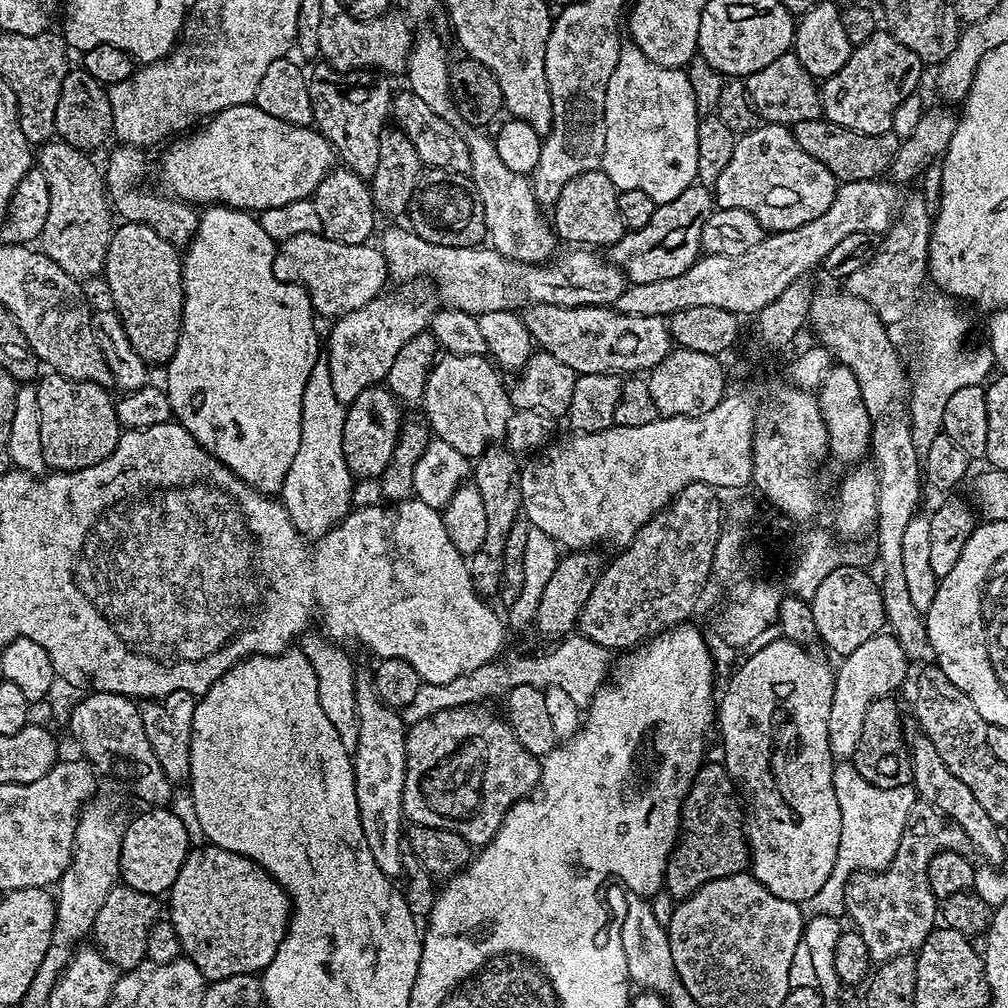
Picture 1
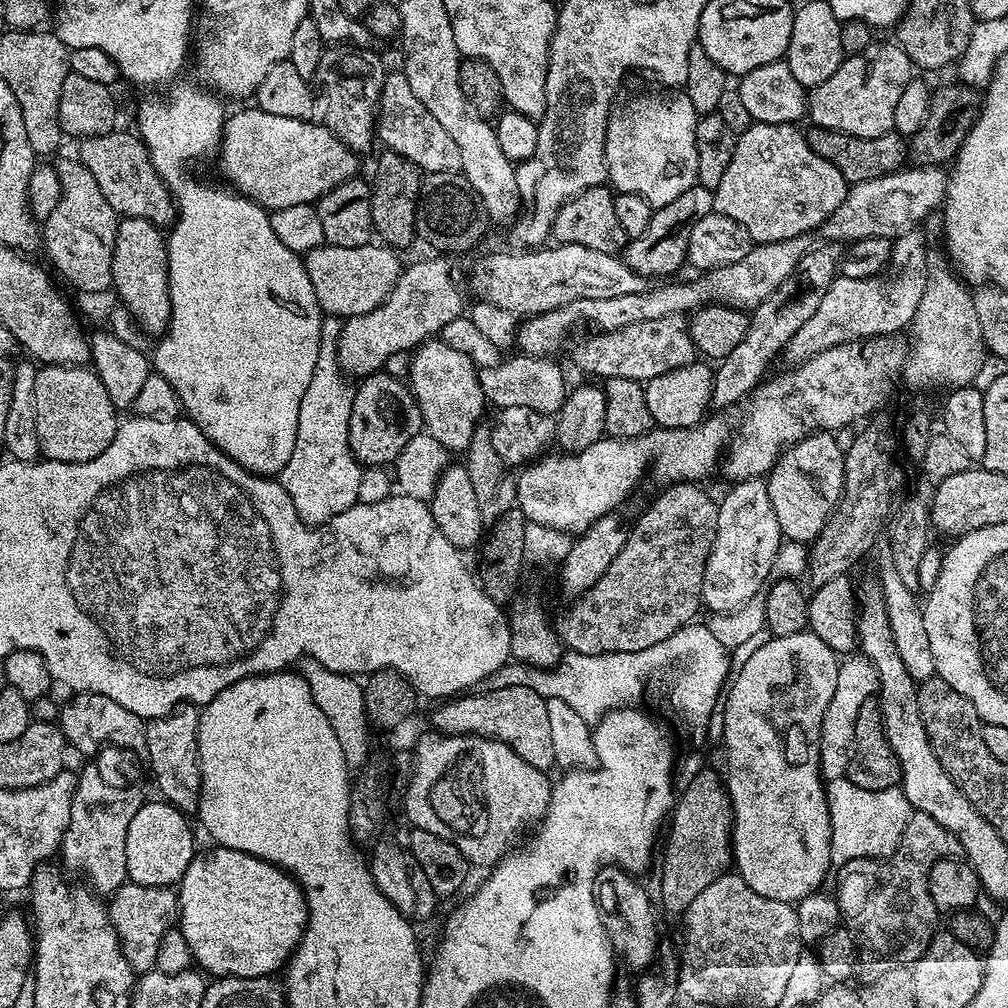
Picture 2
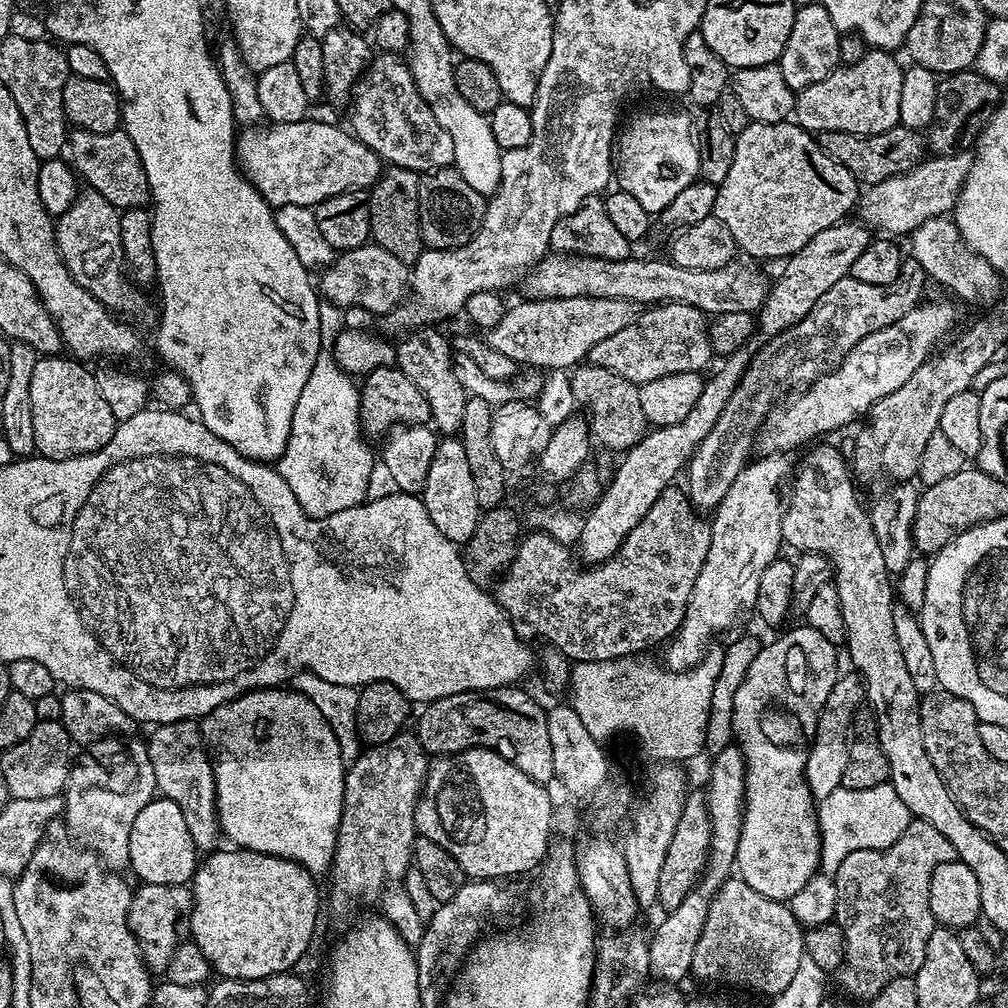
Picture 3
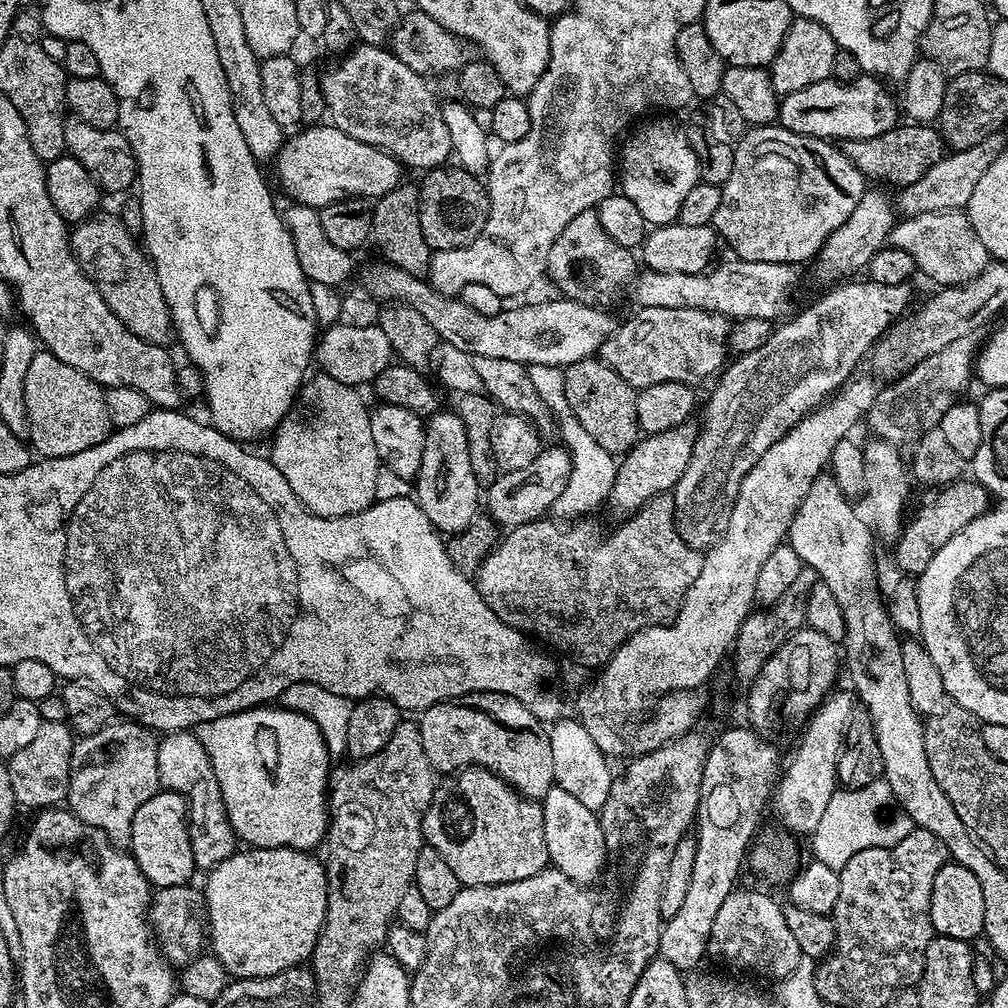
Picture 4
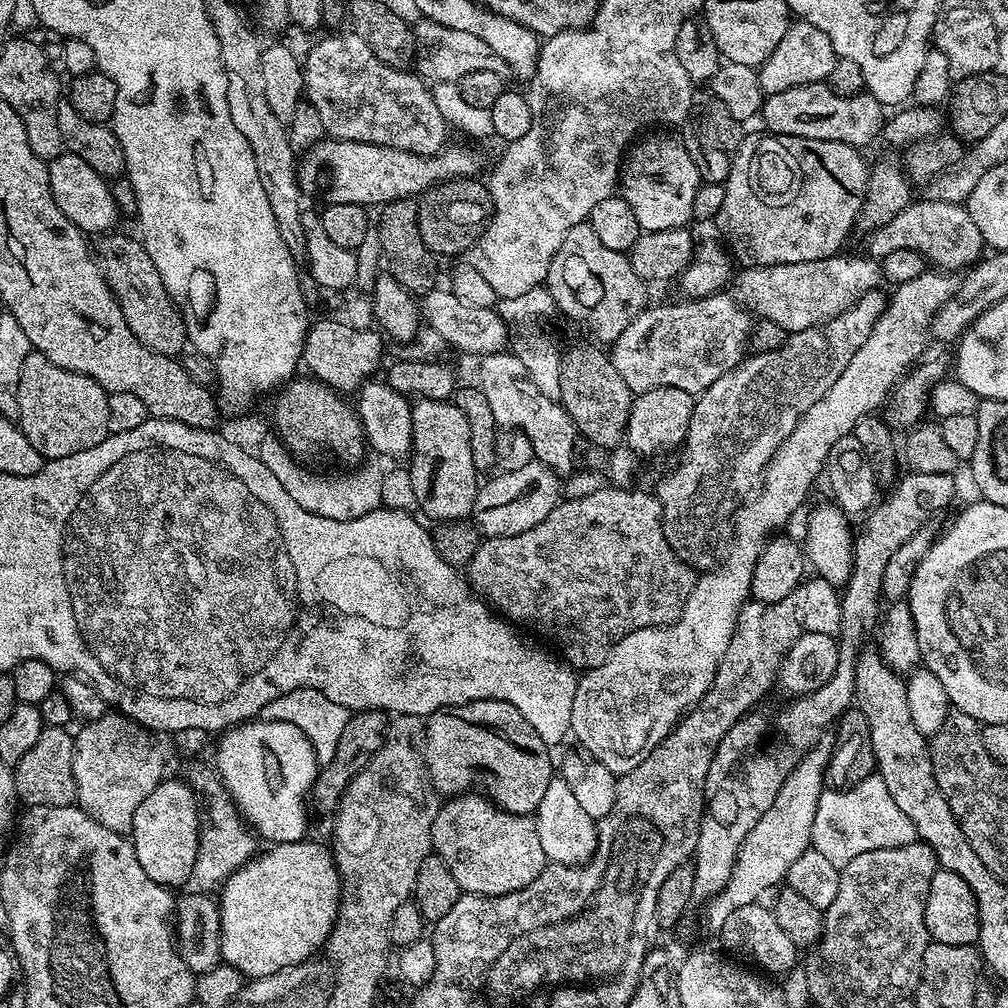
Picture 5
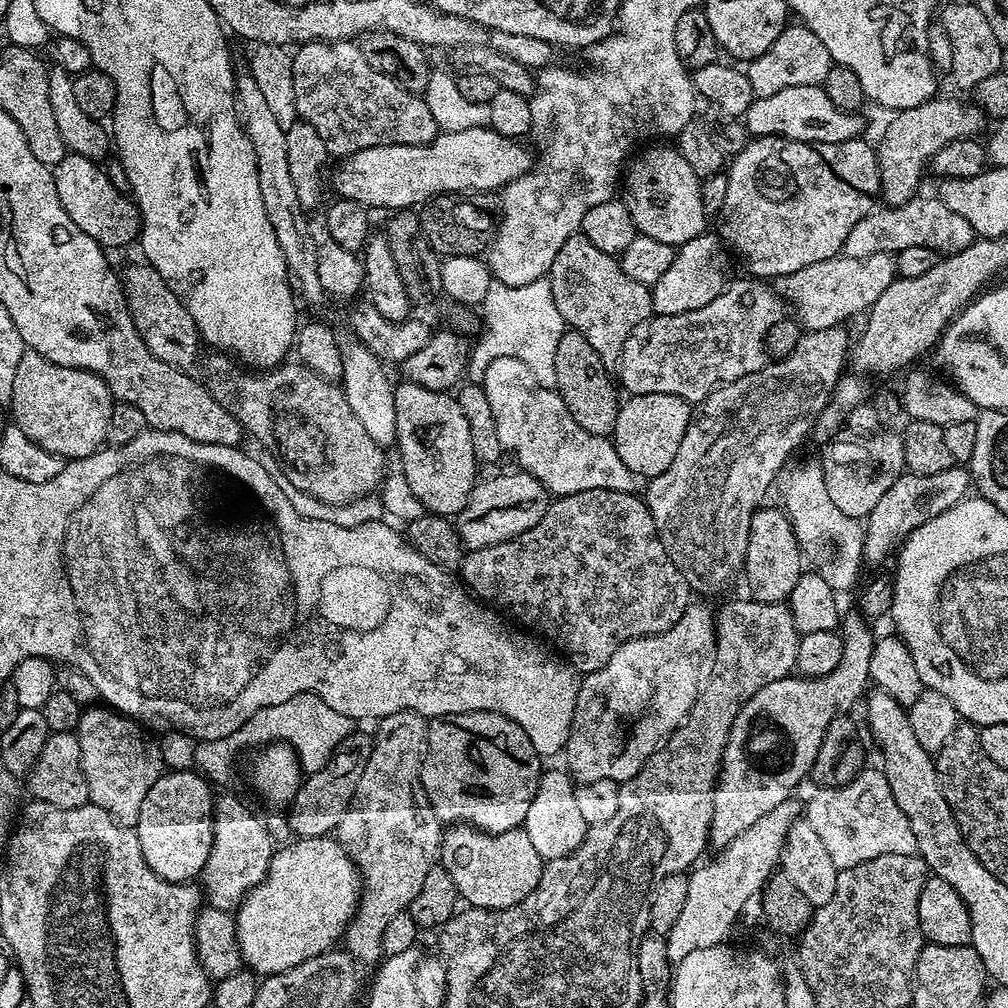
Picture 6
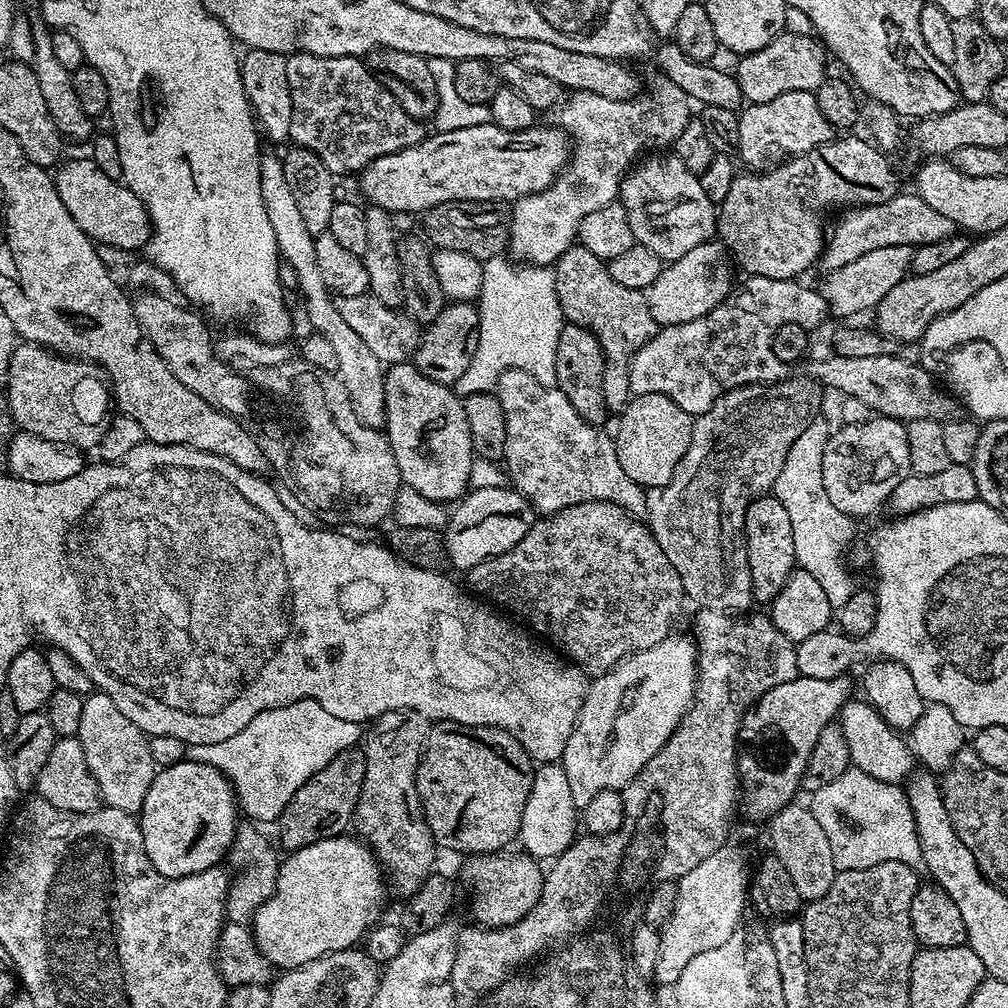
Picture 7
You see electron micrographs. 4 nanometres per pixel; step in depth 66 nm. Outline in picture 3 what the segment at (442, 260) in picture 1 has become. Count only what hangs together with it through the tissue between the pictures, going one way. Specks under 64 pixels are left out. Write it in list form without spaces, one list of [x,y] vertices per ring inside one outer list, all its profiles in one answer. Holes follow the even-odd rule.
[[[549,254],[537,262],[526,276],[527,295],[534,300],[561,300],[562,298],[578,298],[593,296],[594,298],[622,298],[634,302],[638,306],[655,306],[658,304],[685,304],[694,306],[705,314],[722,312],[759,313],[768,296],[769,281],[764,281],[752,268],[743,268],[740,262],[722,266],[718,270],[686,270],[686,266],[673,264],[671,259],[664,260],[603,260],[593,256],[565,256]]]

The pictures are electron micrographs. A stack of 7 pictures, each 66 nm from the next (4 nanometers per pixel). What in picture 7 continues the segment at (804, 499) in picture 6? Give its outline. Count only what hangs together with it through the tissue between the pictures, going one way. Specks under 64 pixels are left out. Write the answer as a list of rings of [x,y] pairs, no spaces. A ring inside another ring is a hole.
[[[815,417],[790,446],[782,471],[775,479],[772,494],[790,517],[797,567],[806,570],[821,583],[833,609],[839,610],[856,590],[856,584],[843,562],[844,554],[854,538],[855,521],[844,511],[838,510],[827,497],[826,486],[823,485],[822,454],[832,430],[821,418]]]

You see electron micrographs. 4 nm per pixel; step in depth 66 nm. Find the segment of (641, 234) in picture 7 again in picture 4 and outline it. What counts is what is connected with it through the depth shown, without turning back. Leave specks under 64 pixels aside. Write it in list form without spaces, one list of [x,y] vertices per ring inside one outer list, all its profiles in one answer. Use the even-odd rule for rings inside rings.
[[[656,120],[626,140],[618,152],[619,191],[642,210],[645,225],[673,223],[679,217],[686,194],[701,183],[698,158],[694,158],[687,131],[668,120]]]

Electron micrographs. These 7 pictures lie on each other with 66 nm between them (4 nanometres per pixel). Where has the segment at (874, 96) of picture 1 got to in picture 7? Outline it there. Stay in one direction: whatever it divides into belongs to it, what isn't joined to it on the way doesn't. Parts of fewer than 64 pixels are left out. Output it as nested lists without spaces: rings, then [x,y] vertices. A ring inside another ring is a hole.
[[[790,90],[790,94],[778,94],[778,98],[770,98],[770,102],[748,104],[739,113],[738,122],[738,156],[748,163],[752,170],[759,169],[760,164],[772,148],[781,148],[784,154],[799,154],[816,148],[819,144],[828,144],[834,138],[834,129],[818,108],[815,92],[806,90]]]

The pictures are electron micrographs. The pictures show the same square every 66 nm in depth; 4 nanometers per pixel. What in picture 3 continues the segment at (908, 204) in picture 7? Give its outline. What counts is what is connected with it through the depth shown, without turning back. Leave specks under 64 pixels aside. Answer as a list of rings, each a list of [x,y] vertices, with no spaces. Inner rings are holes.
[[[948,216],[930,218],[930,222],[922,222],[918,230],[910,233],[911,240],[911,259],[918,261],[929,281],[945,284],[954,295],[964,300],[977,300],[980,304],[986,304],[984,306],[992,306],[1000,299],[1000,273],[994,270],[994,266],[990,266],[990,262],[986,262],[986,258],[982,258],[982,254],[968,248],[955,219]]]

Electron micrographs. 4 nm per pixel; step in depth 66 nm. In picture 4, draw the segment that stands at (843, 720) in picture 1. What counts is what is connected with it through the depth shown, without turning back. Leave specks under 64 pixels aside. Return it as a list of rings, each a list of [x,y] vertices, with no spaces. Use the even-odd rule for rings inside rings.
[[[833,691],[824,703],[812,713],[803,729],[804,737],[792,756],[792,761],[787,761],[782,775],[774,789],[774,808],[781,822],[791,833],[815,832],[818,821],[826,810],[830,798],[838,791],[838,762],[844,749],[846,730],[850,726],[850,718],[858,707],[858,701],[851,691]]]

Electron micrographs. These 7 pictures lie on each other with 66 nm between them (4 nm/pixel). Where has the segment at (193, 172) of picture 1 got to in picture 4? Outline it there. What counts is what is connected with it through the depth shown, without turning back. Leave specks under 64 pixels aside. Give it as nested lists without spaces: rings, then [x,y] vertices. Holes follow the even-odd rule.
[[[331,122],[304,126],[296,131],[285,139],[274,156],[280,188],[289,196],[289,201],[319,210],[343,200],[385,196],[402,182],[400,161],[380,148],[350,138],[350,134],[342,134]]]

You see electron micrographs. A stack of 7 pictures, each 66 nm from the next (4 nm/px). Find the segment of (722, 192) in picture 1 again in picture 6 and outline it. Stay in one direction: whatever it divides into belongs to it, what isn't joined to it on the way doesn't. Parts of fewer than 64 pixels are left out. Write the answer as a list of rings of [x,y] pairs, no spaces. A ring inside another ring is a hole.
[[[757,136],[749,139],[737,156],[731,157],[726,175],[728,189],[718,213],[718,235],[736,256],[740,255],[741,262],[756,278],[789,276],[794,270],[802,270],[802,266],[841,255],[850,230],[877,207],[882,192],[876,149],[864,138],[837,144],[810,144],[807,140],[785,140],[782,136]]]

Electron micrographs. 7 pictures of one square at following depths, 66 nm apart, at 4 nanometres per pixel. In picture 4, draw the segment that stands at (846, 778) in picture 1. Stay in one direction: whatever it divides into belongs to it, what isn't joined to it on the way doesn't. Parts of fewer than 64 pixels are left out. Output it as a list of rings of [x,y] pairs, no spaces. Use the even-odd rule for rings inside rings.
[[[881,778],[870,786],[838,790],[830,798],[815,832],[811,833],[812,856],[826,866],[839,869],[854,854],[867,848],[892,848],[913,830],[912,819],[896,803],[890,786]]]

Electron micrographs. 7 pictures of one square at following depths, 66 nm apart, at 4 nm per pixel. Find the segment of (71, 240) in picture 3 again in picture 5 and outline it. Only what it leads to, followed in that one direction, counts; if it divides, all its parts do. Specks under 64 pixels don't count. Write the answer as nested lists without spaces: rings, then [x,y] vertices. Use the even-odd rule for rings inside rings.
[[[120,230],[101,235],[97,240],[100,241],[97,244],[95,241],[94,255],[100,265],[100,272],[118,306],[122,306],[126,326],[130,326],[134,338],[158,354],[179,357],[180,351],[188,344],[184,315],[166,294],[166,286],[162,286],[162,278],[158,278],[158,270],[154,262],[150,262],[150,254],[146,254],[144,245],[135,235],[123,236]]]

